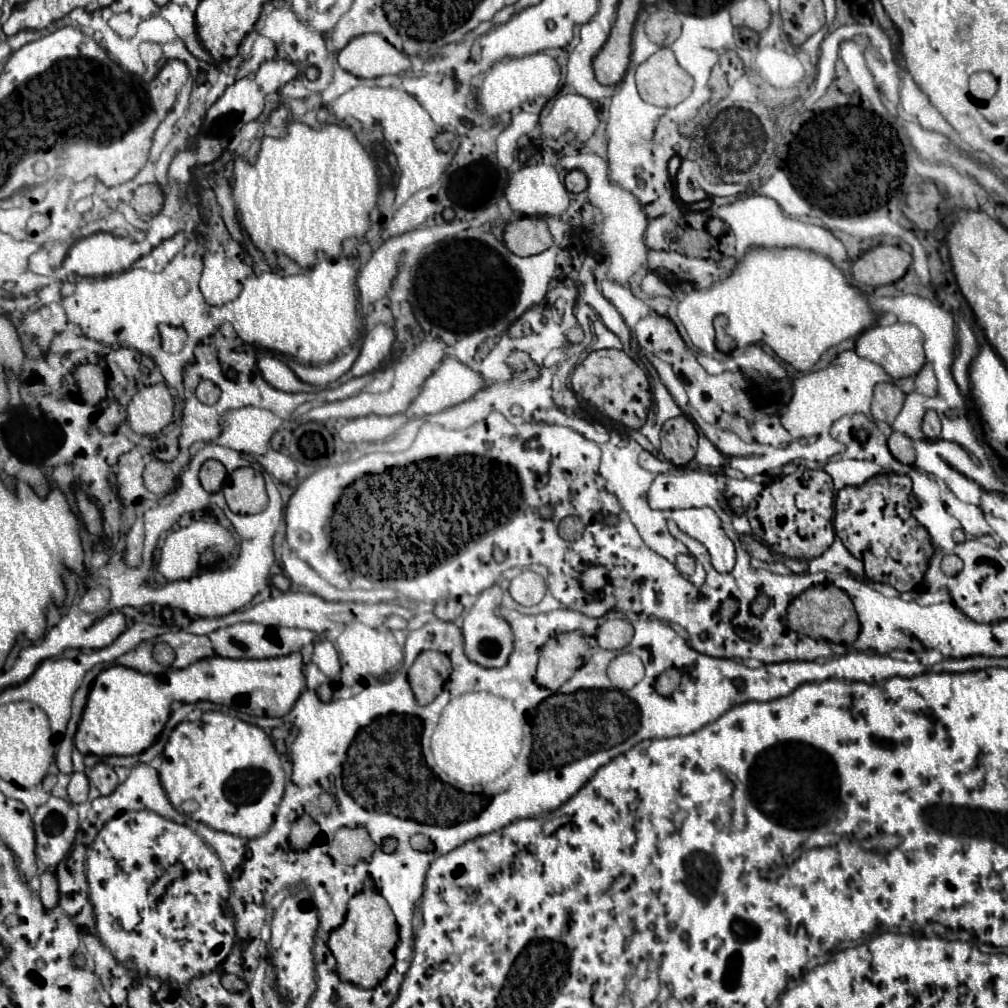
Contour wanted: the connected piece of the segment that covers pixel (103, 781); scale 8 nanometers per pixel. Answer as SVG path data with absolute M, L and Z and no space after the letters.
M98 762L94 768L88 768L88 780L98 788L100 794L112 794L114 788L118 786L118 776L112 766Z

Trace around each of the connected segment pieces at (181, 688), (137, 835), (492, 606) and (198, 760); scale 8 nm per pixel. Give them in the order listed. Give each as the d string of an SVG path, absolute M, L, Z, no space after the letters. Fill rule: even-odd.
M300 654L266 660L232 660L214 656L198 660L182 670L168 670L160 676L142 674L126 666L110 666L102 670L92 684L74 744L82 754L86 750L96 756L134 756L156 742L170 718L170 706L176 700L188 704L210 700L248 714L284 716L292 710L302 688L304 674Z
M150 810L124 812L112 818L88 850L86 880L100 940L116 960L134 966L142 974L184 986L194 976L218 968L234 946L236 922L226 906L230 882L222 862L184 824ZM176 862L182 864L184 874L168 884L164 896L156 900L148 888Z
M492 586L484 590L476 604L470 608L470 612L462 620L462 636L464 636L464 652L466 656L486 668L500 668L506 664L510 652L512 652L512 630L510 624L496 614L496 608L500 606L502 600L502 590L498 586Z
M204 712L196 722L180 722L172 730L162 754L166 760L162 760L158 770L160 782L176 810L182 808L192 820L240 838L256 838L268 832L284 796L284 770L270 736L262 728L222 712Z

